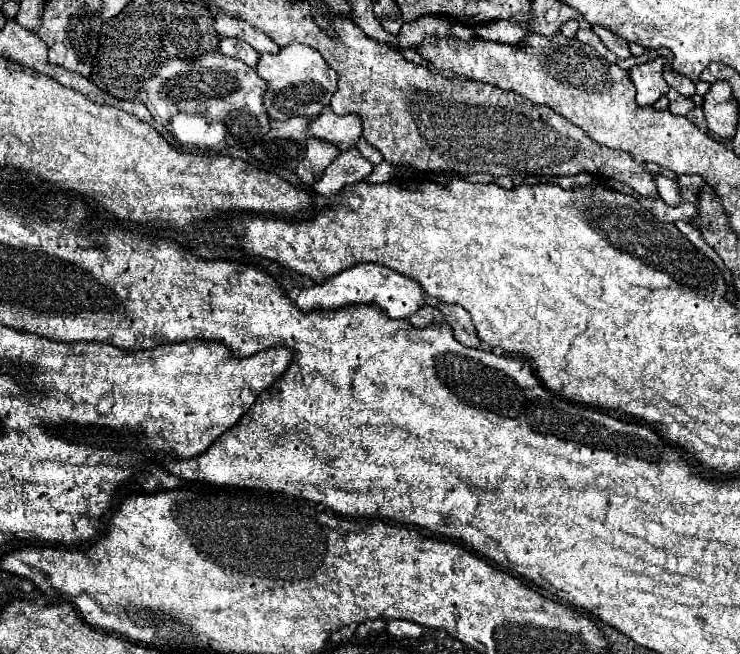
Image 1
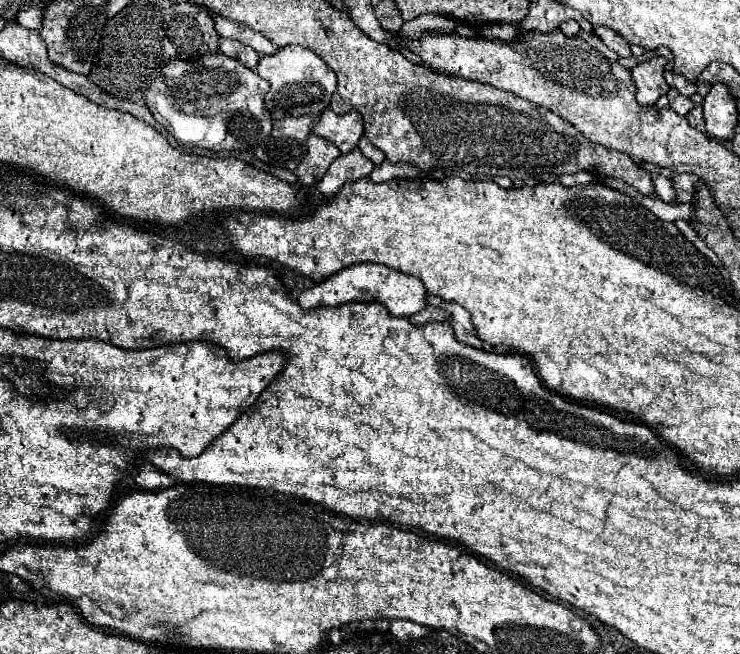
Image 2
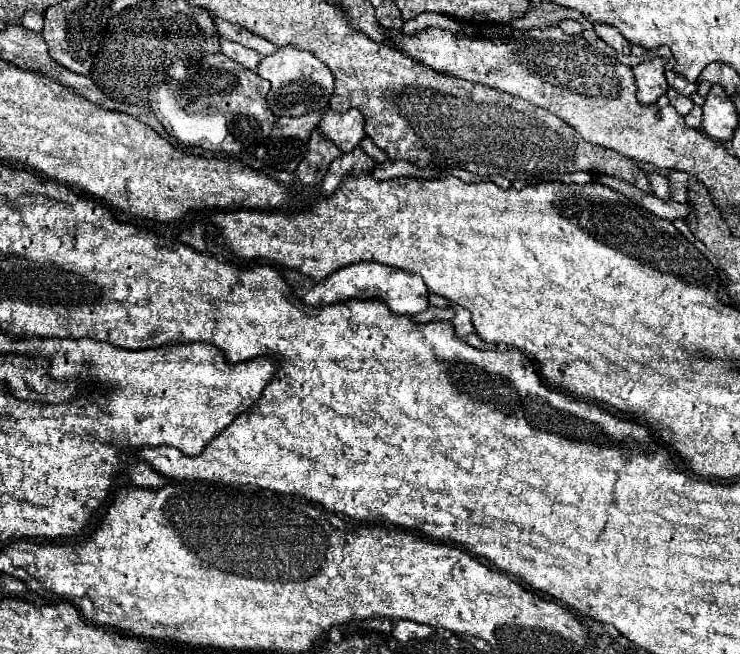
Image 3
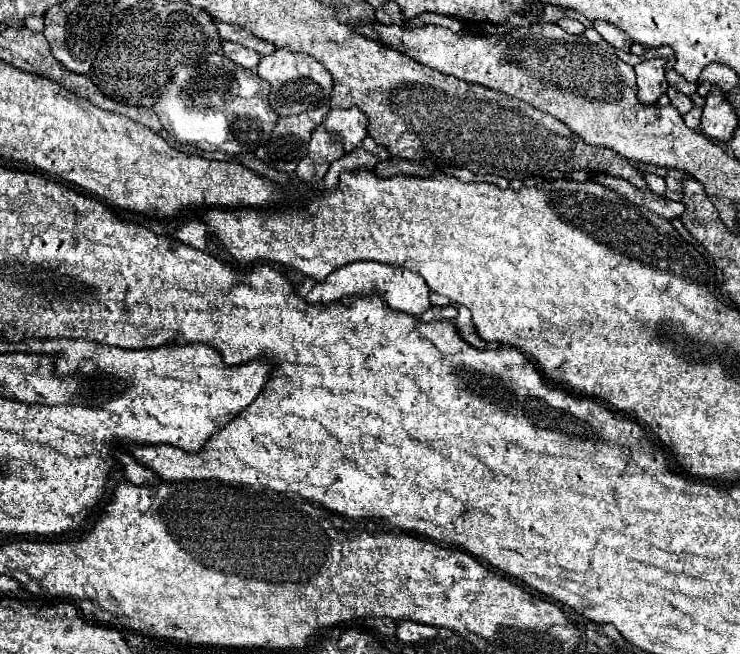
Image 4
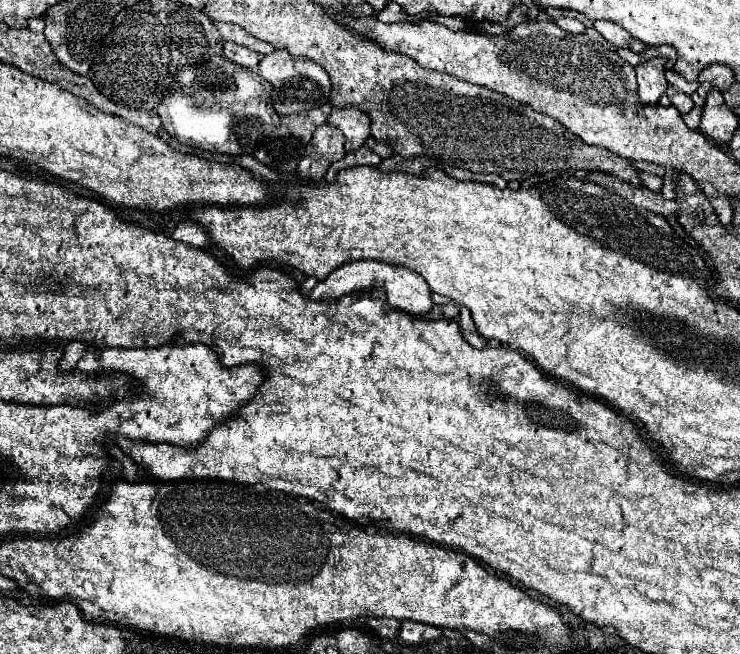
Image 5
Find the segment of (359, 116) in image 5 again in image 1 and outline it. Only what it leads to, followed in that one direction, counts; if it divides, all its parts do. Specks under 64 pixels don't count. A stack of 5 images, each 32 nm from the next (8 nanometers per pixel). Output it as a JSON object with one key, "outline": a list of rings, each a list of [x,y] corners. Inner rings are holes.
{"outline":[[[326,106],[318,118],[310,120],[306,136],[332,142],[344,152],[356,144],[360,134],[362,134],[362,124],[356,114],[338,116],[330,110],[330,106]]]}

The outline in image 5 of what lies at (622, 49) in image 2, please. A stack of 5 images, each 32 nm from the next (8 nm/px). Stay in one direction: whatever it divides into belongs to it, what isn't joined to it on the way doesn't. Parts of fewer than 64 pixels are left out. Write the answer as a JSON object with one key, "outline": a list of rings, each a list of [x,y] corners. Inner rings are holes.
{"outline":[[[598,20],[598,22],[594,22],[594,28],[596,28],[610,44],[614,44],[616,48],[628,48],[630,42],[632,42],[632,36],[630,36],[626,30],[622,30],[620,26],[612,24],[612,22]]]}

